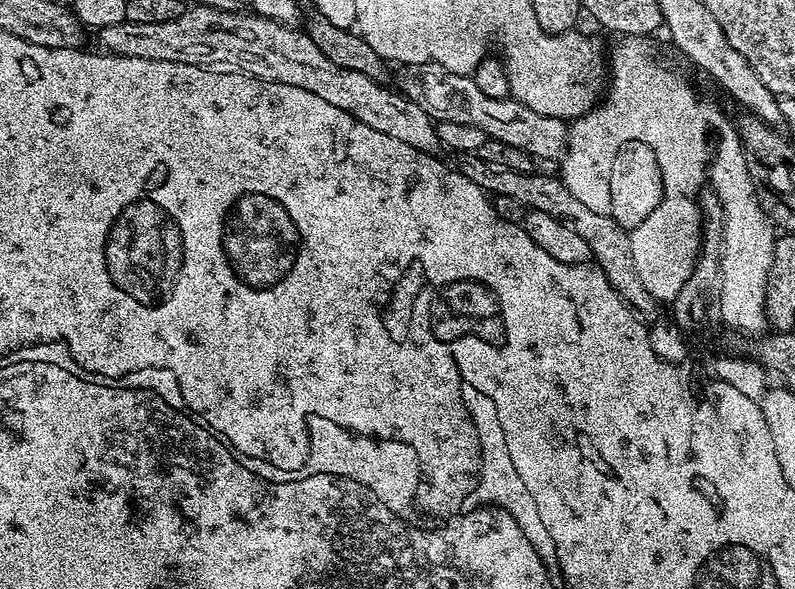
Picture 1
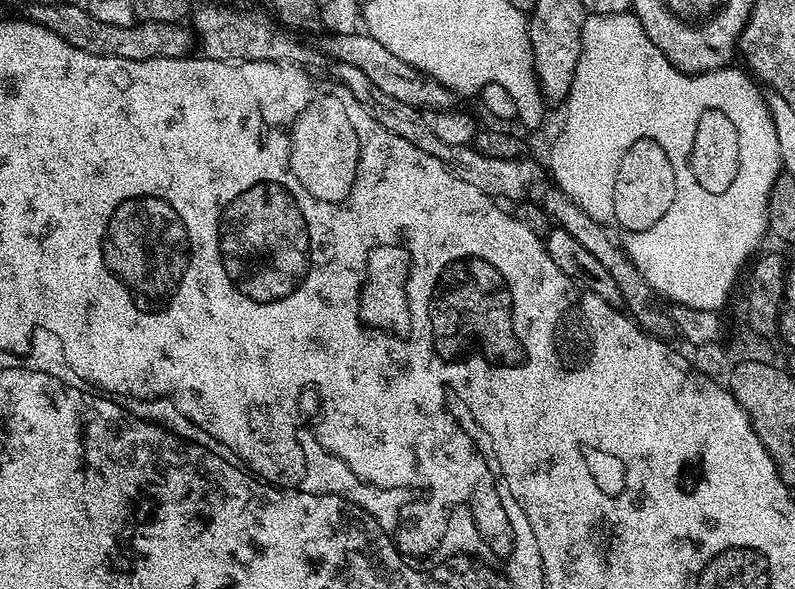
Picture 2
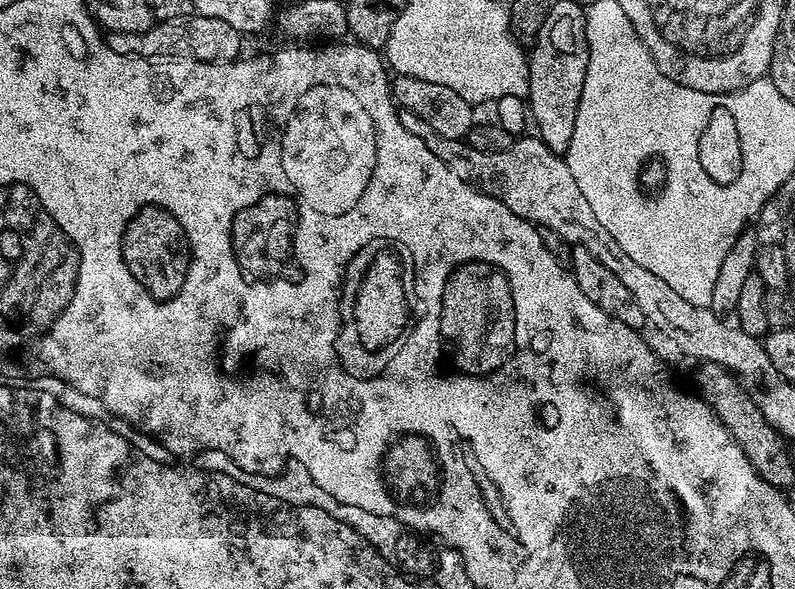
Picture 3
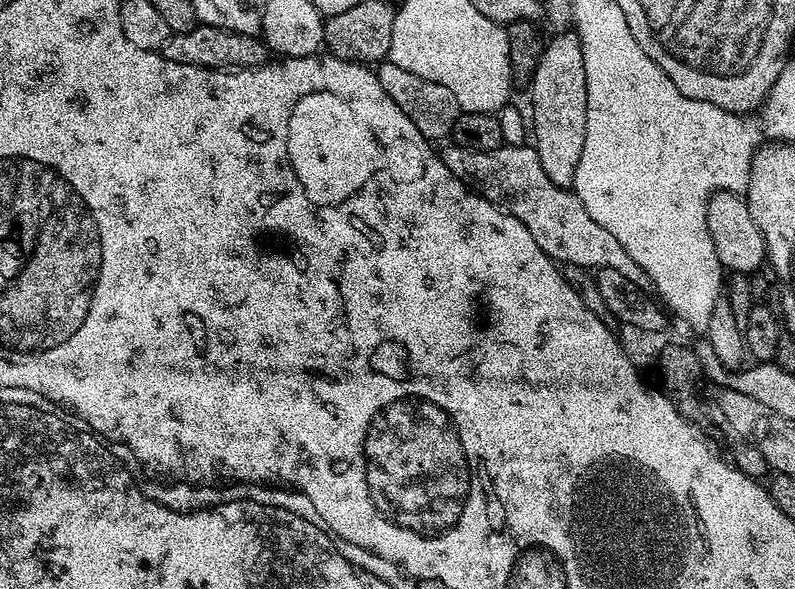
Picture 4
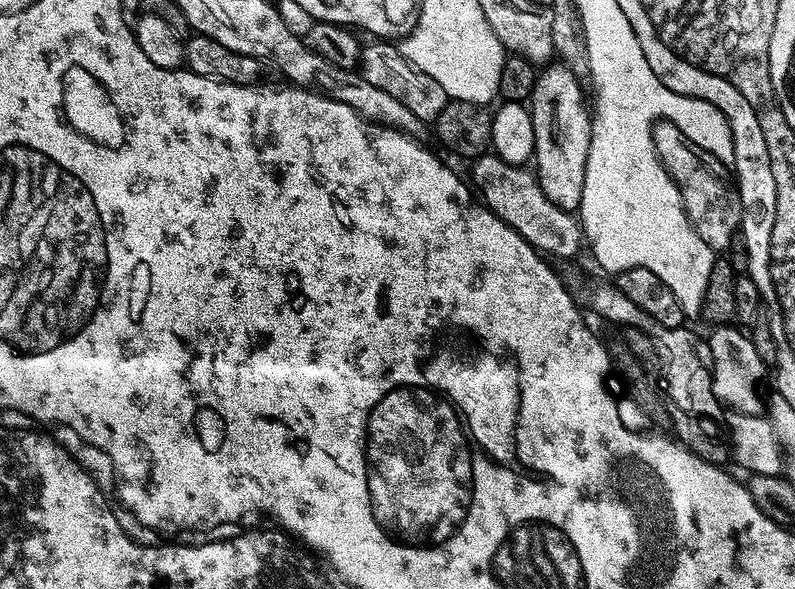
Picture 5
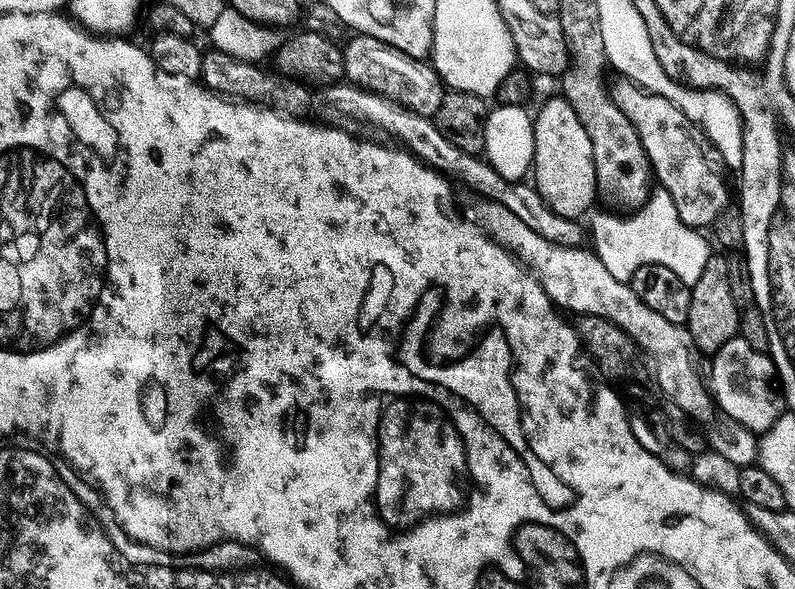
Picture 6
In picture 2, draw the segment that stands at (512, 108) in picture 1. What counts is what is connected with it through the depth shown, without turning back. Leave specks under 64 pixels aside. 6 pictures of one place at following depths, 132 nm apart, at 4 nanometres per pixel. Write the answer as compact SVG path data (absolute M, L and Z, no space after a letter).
M359 30L350 34L324 34L317 44L314 44L315 51L324 56L329 56L336 64L354 66L378 86L378 90L390 94L398 102L406 102L406 106L414 106L421 110L448 110L453 107L454 94L442 82L430 78L422 70L410 66L410 62L402 62L402 58L397 58L395 54L390 54L378 38L368 35L367 31Z

